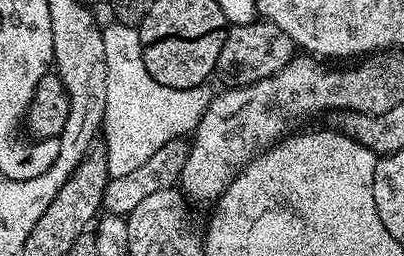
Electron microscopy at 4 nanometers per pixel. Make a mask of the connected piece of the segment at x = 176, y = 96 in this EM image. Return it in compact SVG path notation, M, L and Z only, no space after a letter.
M111 23L111 26L103 29L103 42L107 82L101 141L107 150L107 168L128 173L130 169L141 167L141 163L145 163L153 151L169 140L169 135L174 134L171 132L175 125L185 124L191 113L192 117L198 114L201 102L212 96L213 89L207 83L192 89L174 89L157 83L157 79L153 79L145 67L143 44L136 26Z

